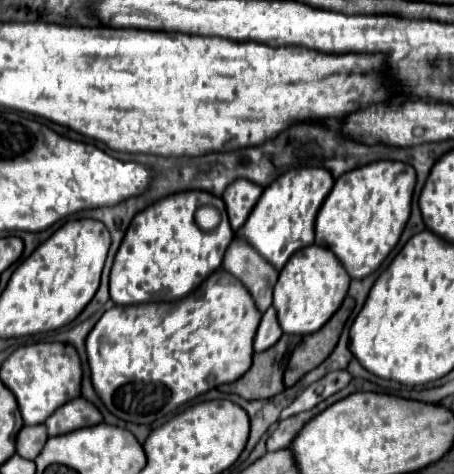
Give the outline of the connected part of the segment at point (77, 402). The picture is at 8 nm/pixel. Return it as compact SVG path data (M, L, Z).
M75 398L67 404L63 404L61 408L57 408L47 420L45 420L45 428L49 432L49 436L59 436L59 434L67 434L73 432L77 428L83 426L95 426L103 420L101 412L87 402L85 398Z

